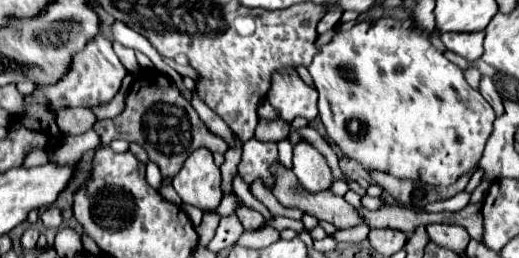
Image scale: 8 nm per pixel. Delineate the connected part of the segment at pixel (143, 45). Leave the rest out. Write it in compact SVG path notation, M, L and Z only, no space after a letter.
M118 21L112 25L112 31L114 31L114 37L116 37L118 43L122 43L122 45L126 45L126 47L132 47L132 49L142 51L144 55L148 55L148 57L154 61L154 65L156 65L158 71L162 71L162 73L166 73L166 75L170 75L170 77L174 77L174 79L178 77L176 71L170 69L170 67L164 63L164 59L160 57L160 53L150 45L150 41L148 41L144 35L128 29L124 23L118 23Z

